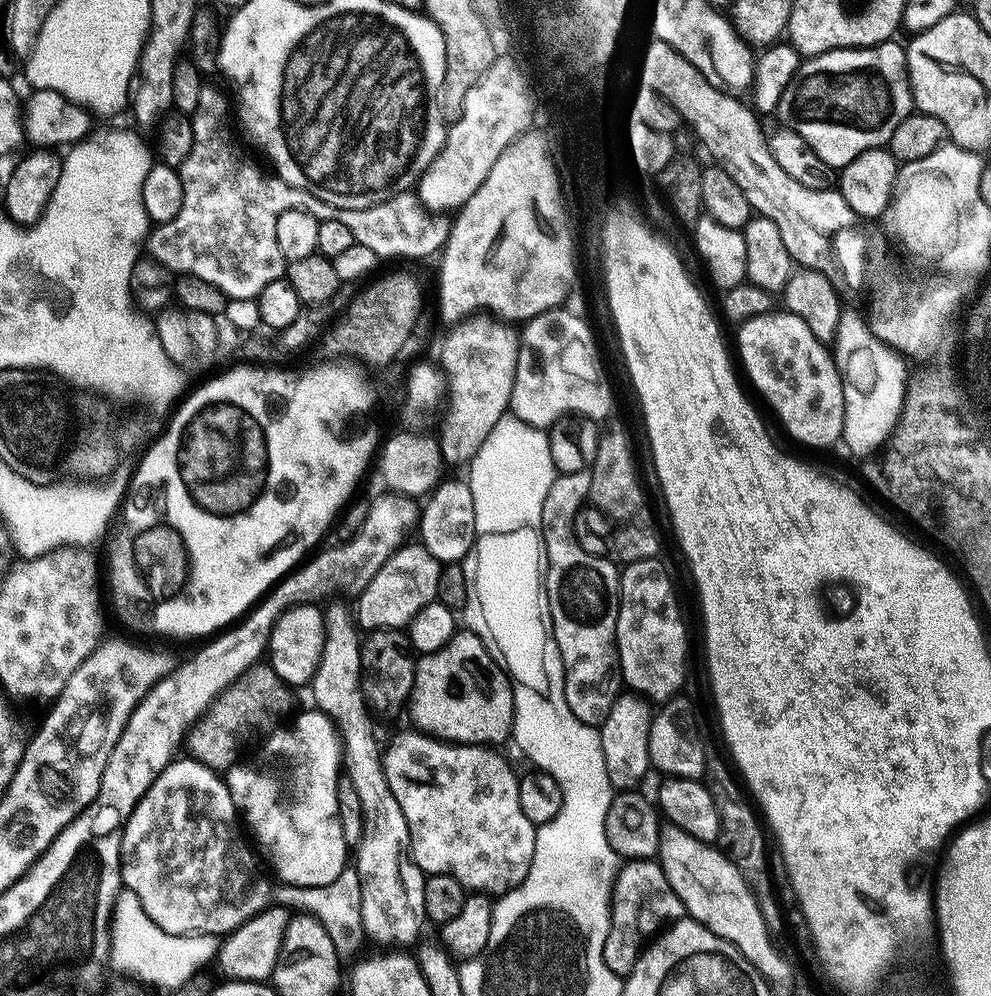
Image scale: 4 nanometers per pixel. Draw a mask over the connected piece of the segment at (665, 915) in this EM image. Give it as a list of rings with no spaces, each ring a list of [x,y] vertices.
[[[652,858],[629,860],[617,871],[610,911],[612,924],[606,934],[604,957],[606,966],[610,966],[610,970],[614,970],[614,974],[621,978],[627,977],[632,971],[649,938],[655,937],[669,922],[685,919],[686,916],[684,904],[678,894],[674,894],[659,863]]]

